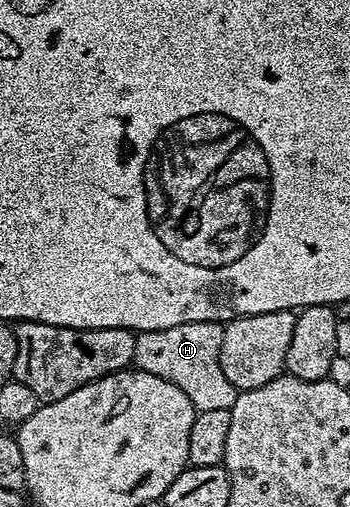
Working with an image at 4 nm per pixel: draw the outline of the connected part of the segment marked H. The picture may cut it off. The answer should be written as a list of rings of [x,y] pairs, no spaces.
[[[192,321],[191,324],[175,325],[174,328],[140,331],[135,342],[134,367],[170,380],[187,393],[199,412],[229,410],[239,392],[223,374],[219,364],[223,330],[224,325],[219,322]]]

